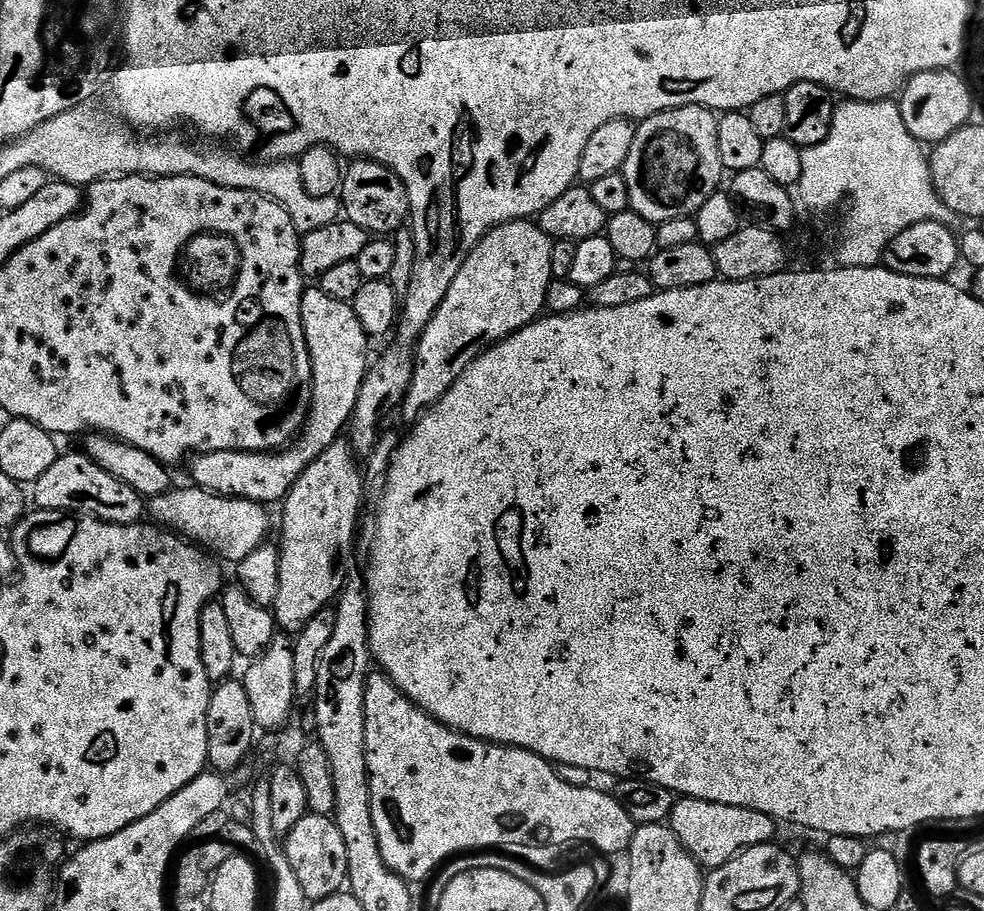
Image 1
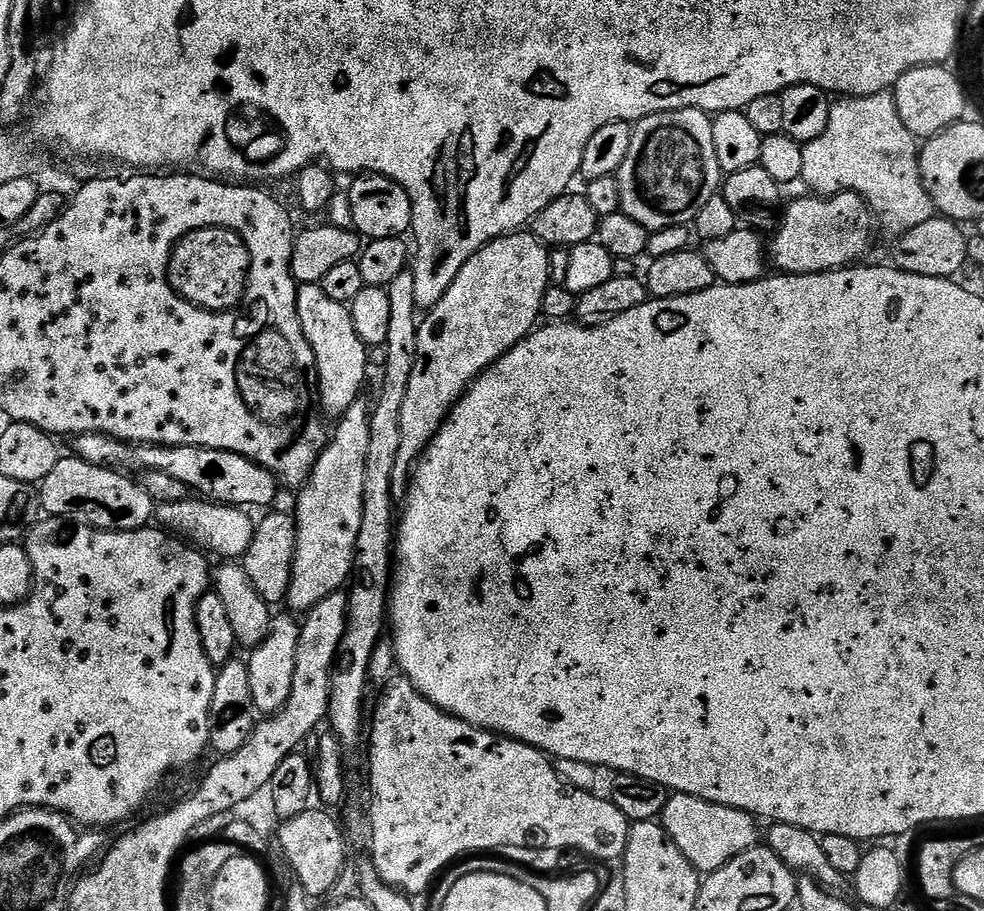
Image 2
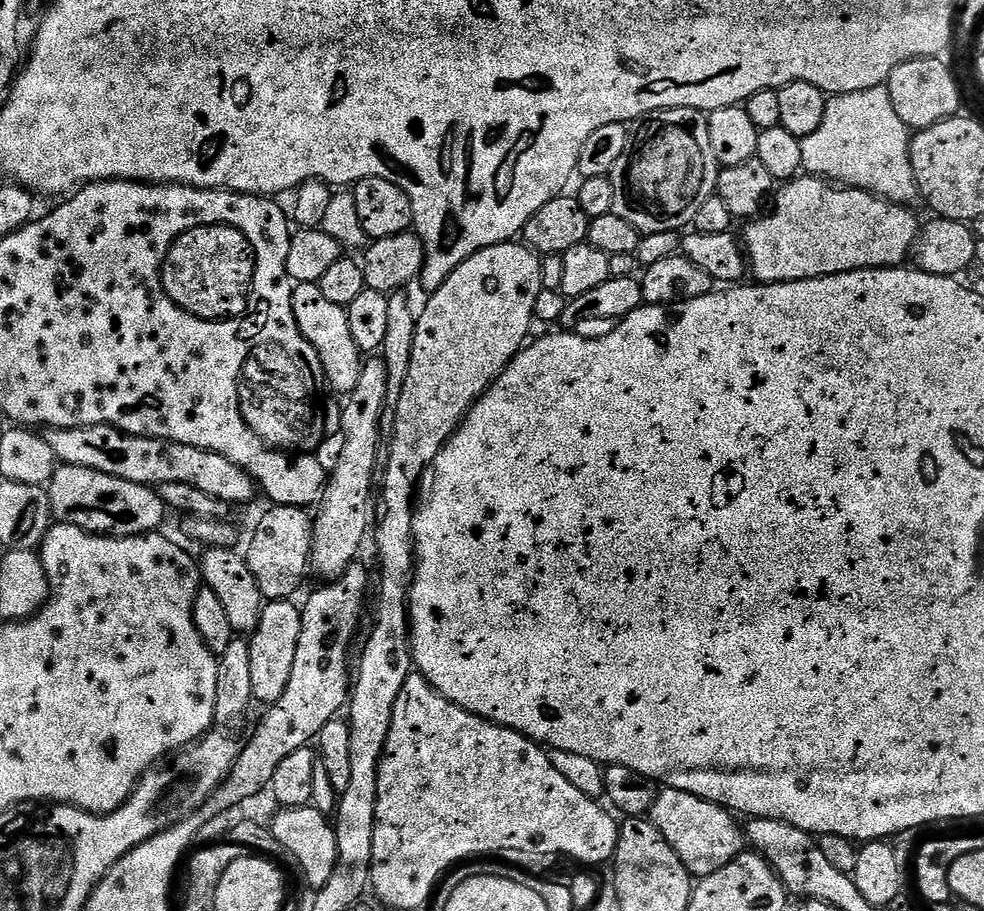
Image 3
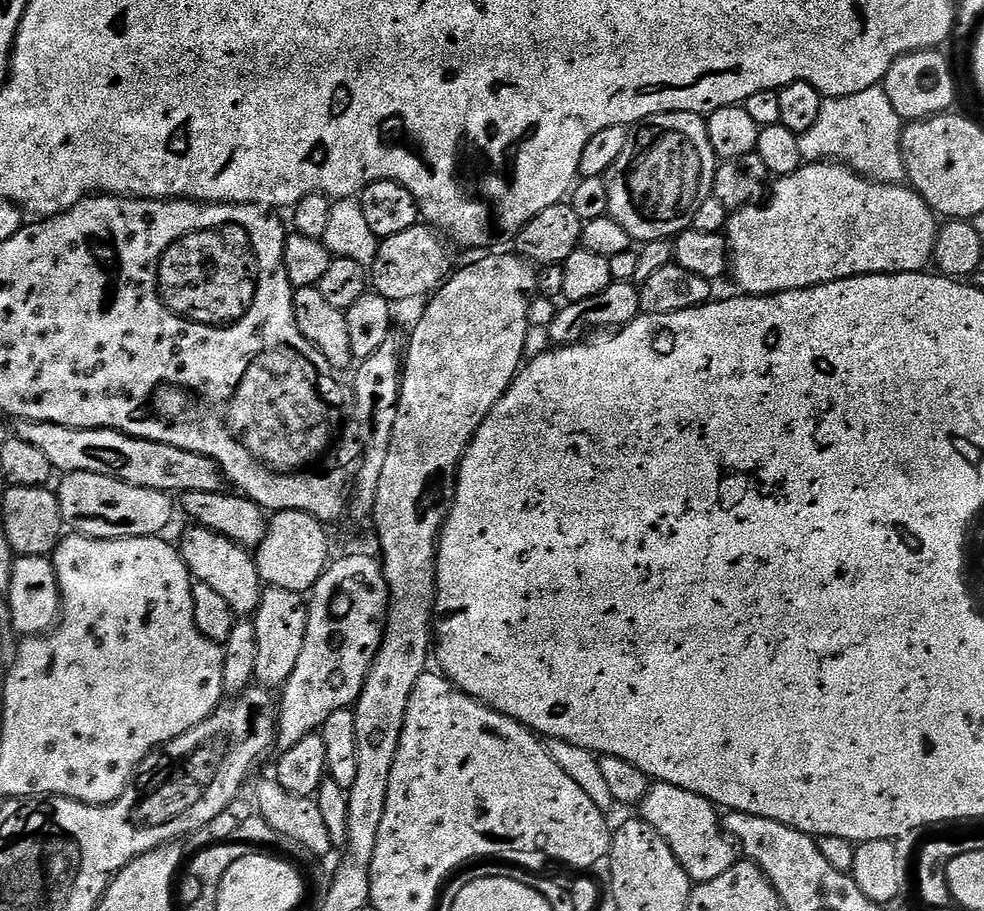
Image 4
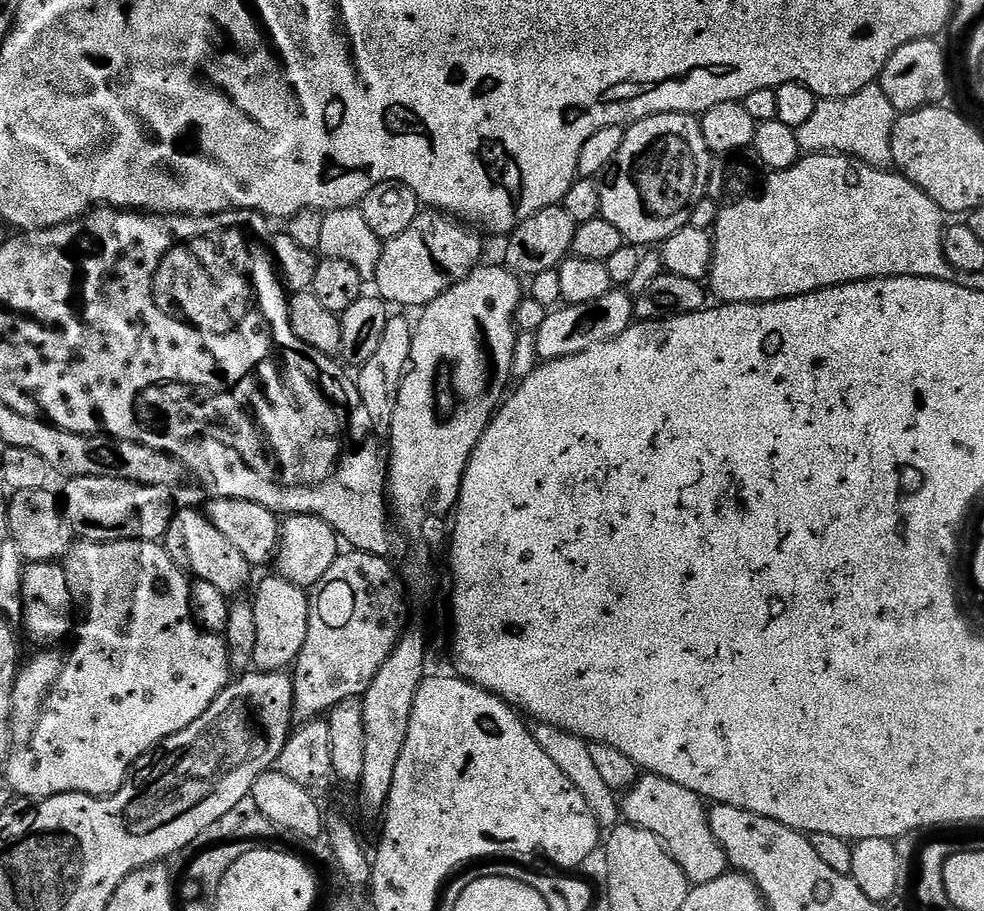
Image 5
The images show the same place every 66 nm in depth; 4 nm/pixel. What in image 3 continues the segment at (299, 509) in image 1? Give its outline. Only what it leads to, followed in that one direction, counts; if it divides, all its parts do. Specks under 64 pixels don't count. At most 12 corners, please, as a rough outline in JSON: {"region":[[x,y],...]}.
{"region":[[383,359],[363,361],[312,521],[313,573],[357,563],[374,520]]}

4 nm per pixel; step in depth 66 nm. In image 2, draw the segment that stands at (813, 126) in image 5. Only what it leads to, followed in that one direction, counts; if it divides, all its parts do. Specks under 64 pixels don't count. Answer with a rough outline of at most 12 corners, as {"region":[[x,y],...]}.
{"region":[[895,95],[840,98],[803,145],[813,193],[892,238],[937,210]]}

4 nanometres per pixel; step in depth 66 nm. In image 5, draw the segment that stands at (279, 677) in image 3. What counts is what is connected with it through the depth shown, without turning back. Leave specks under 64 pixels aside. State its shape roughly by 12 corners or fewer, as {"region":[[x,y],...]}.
{"region":[[268,576],[252,600],[254,668],[291,669],[306,646],[309,593]]}

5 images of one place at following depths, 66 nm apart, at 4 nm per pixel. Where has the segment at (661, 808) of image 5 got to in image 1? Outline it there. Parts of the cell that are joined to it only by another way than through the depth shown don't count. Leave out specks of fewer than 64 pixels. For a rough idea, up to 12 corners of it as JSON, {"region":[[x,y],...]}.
{"region":[[677,799],[672,833],[701,869],[777,839],[758,810]]}

